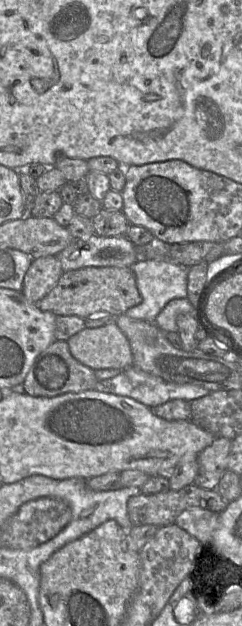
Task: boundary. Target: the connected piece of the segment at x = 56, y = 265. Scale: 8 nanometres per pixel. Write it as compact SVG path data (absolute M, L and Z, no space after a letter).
M56 256L33 259L23 280L22 294L31 303L44 298L64 273Z

